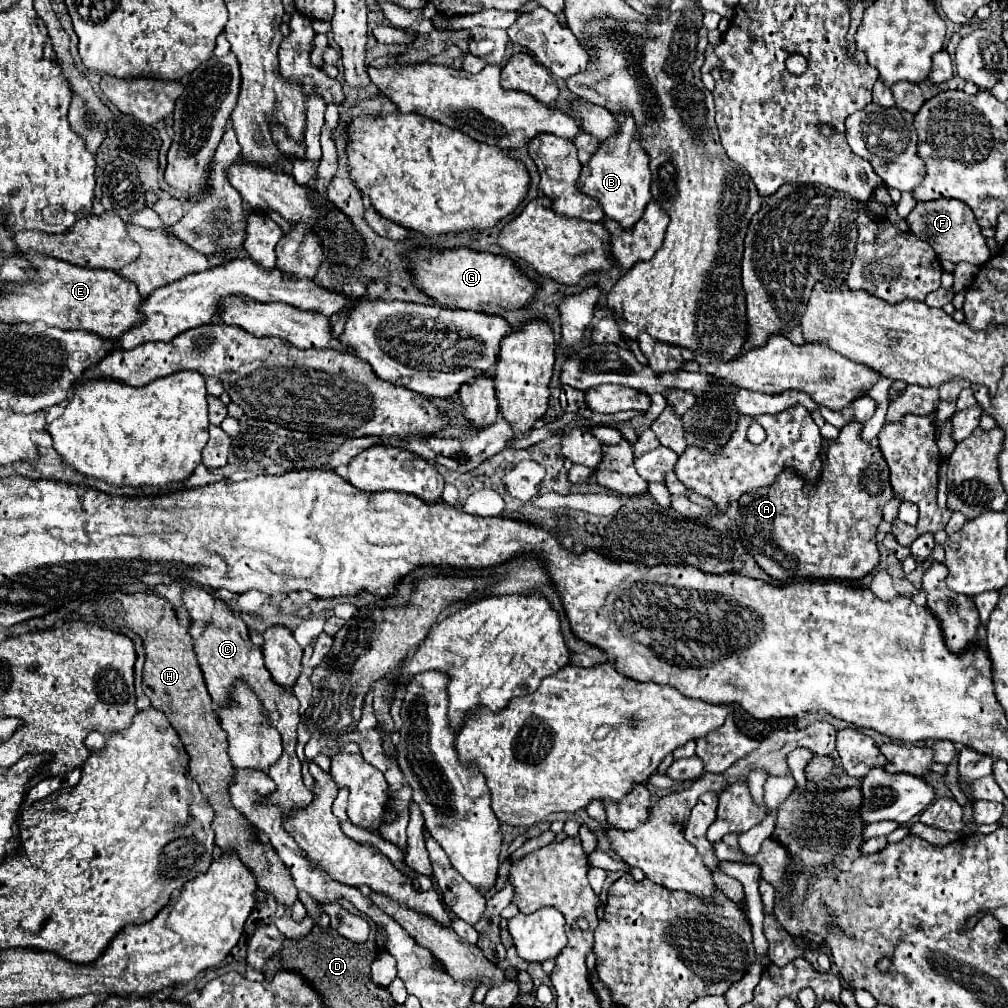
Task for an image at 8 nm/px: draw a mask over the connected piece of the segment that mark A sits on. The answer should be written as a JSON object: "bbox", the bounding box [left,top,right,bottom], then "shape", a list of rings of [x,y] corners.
{"bbox":[736,421,892,581],"shape":[[[850,421],[840,429],[840,435],[828,443],[822,453],[822,471],[818,483],[808,483],[794,469],[784,469],[776,481],[764,489],[744,493],[738,503],[736,525],[744,547],[752,553],[756,563],[780,581],[800,579],[862,579],[880,561],[876,547],[876,527],[882,521],[882,507],[892,499],[890,471],[878,443],[860,437],[862,423]]]}

